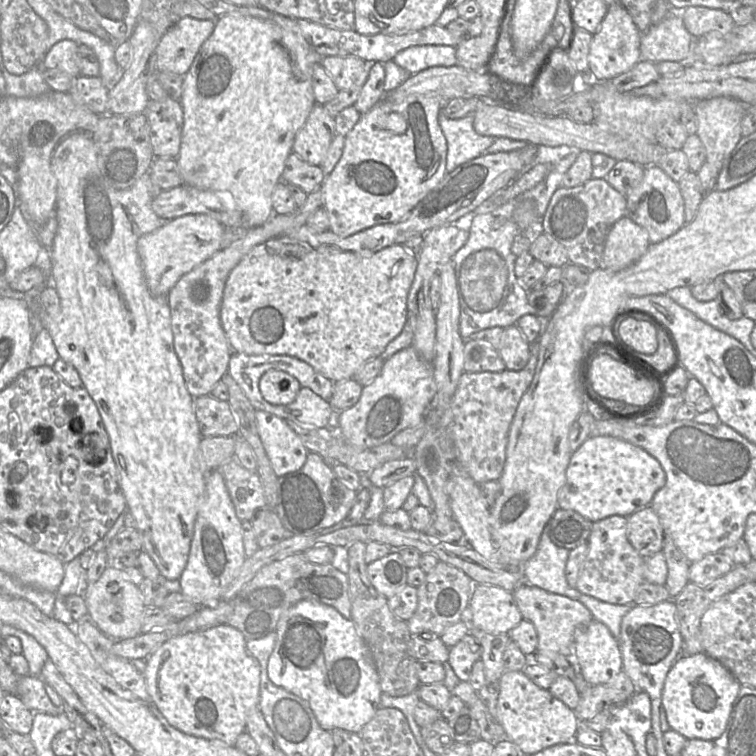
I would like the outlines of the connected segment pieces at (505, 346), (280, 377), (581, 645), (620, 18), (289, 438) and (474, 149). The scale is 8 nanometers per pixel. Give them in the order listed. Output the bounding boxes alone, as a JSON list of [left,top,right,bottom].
[[498,325,531,370],[259,369,301,405],[573,619,623,686],[588,4,641,81],[255,409,309,477],[439,112,494,173]]

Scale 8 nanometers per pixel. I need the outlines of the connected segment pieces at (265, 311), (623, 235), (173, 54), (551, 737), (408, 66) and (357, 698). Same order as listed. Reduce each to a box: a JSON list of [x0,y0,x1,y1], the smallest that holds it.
[[220,235,417,382],[601,216,651,271],[156,18,215,76],[498,671,580,755],[392,45,457,75],[267,600,382,733]]

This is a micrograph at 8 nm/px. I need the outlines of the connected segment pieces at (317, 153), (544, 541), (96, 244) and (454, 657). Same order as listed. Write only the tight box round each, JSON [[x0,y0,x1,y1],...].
[[292,104,336,165],[521,529,580,599],[37,132,208,580],[447,634,480,682]]

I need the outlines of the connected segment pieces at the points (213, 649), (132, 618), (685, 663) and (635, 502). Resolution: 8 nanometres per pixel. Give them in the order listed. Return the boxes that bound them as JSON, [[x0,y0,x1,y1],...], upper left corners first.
[[142,624,260,745],[83,564,146,641],[662,655,740,740],[558,436,665,523]]

